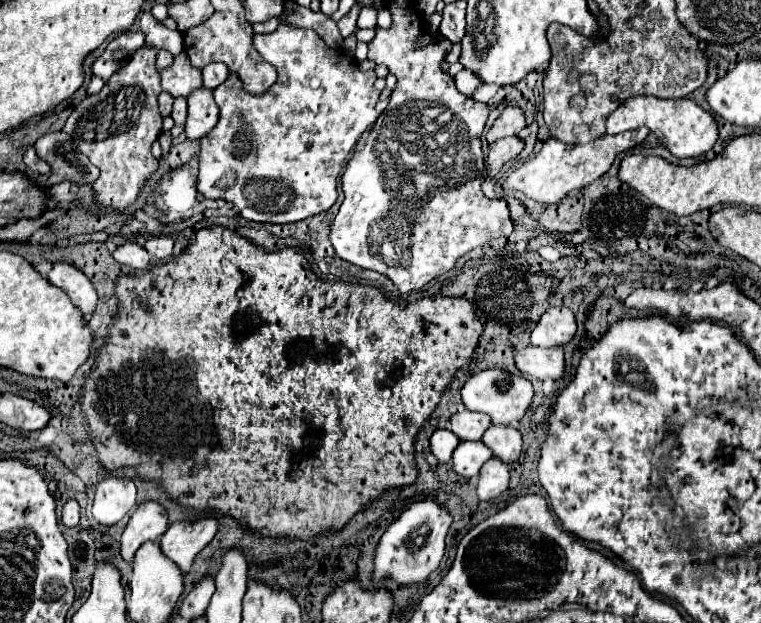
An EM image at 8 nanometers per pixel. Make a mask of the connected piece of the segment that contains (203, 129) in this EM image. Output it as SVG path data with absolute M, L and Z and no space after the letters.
M200 87L188 95L188 121L186 121L186 137L200 139L218 123L218 105L214 103L212 91Z

